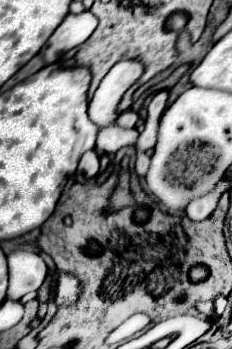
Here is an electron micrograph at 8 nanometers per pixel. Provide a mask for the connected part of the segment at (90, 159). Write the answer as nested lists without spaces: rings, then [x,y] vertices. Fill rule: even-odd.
[[[87,151],[77,167],[77,173],[84,175],[86,178],[95,178],[99,173],[99,155],[95,151]]]

